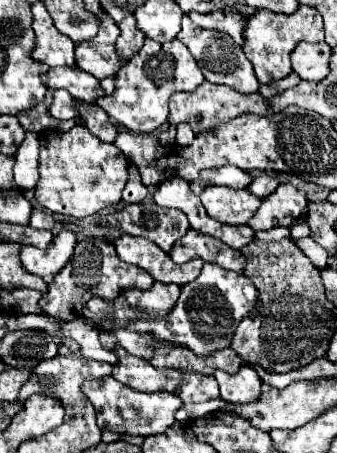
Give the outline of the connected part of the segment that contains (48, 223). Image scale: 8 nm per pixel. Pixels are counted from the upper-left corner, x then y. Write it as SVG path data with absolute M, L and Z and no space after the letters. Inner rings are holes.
M33 211L31 213L31 227L37 227L37 229L53 229L55 227L55 219L51 213L45 213L45 211Z

